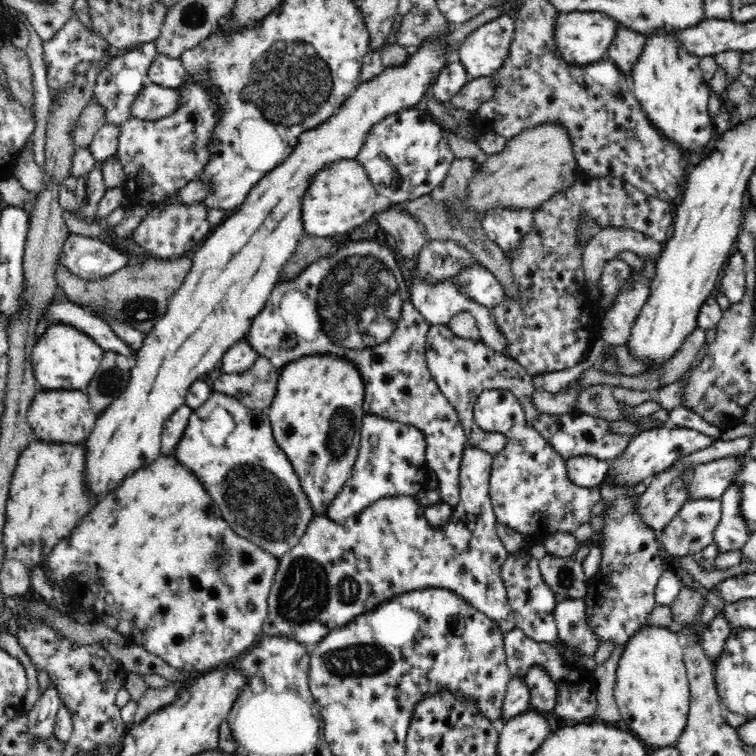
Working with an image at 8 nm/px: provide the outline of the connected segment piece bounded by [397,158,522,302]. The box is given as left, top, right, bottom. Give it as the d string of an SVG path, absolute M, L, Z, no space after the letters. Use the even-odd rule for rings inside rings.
M459 158L452 162L450 166L450 172L444 180L444 184L434 190L430 194L426 194L422 199L414 200L406 205L397 205L404 207L408 213L412 216L420 216L422 222L424 222L428 232L430 232L431 238L434 240L456 240L464 247L468 247L472 251L472 255L476 257L477 262L484 268L487 268L504 287L507 298L511 298L514 302L520 300L520 289L518 289L518 283L514 281L514 273L512 273L512 267L510 267L510 260L507 255L503 253L493 242L489 242L486 235L483 233L481 222L475 220L471 214L463 212L461 210L462 200L466 198L465 190L473 173L475 161L470 158Z

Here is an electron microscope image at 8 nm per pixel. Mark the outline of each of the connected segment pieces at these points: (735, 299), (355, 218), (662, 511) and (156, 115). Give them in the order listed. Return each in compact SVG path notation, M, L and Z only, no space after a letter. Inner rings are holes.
M739 252L730 256L723 267L724 274L720 278L718 292L722 296L726 296L731 304L742 302L742 298L746 294L745 269L745 260Z
M340 160L334 162L328 168L324 168L314 182L310 184L308 192L304 198L302 207L302 221L304 221L304 230L306 233L314 235L315 237L334 237L336 234L344 235L354 228L366 224L374 214L377 214L378 206L376 206L376 198L378 198L378 191L370 180L368 173L364 167L357 160Z
M674 464L646 482L646 490L639 495L636 502L636 511L652 529L661 531L682 508L682 505L690 498L690 487L688 487L689 473L696 469L695 464Z
M151 82L138 94L132 106L132 116L135 119L155 121L176 114L180 106L182 101L179 90Z

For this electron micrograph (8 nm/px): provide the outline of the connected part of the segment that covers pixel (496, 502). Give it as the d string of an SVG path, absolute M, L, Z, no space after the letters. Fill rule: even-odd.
M484 391L474 411L476 423L484 431L501 433L508 439L504 450L493 456L490 470L489 495L497 522L524 536L540 533L549 537L555 531L573 532L591 520L590 510L600 502L599 486L578 486L570 480L566 461L530 426L522 406L510 391Z

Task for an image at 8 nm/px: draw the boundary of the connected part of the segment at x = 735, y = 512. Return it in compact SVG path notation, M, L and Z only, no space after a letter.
M735 481L722 493L721 520L714 532L715 544L722 553L742 550L750 539L750 527L742 515L742 486Z

